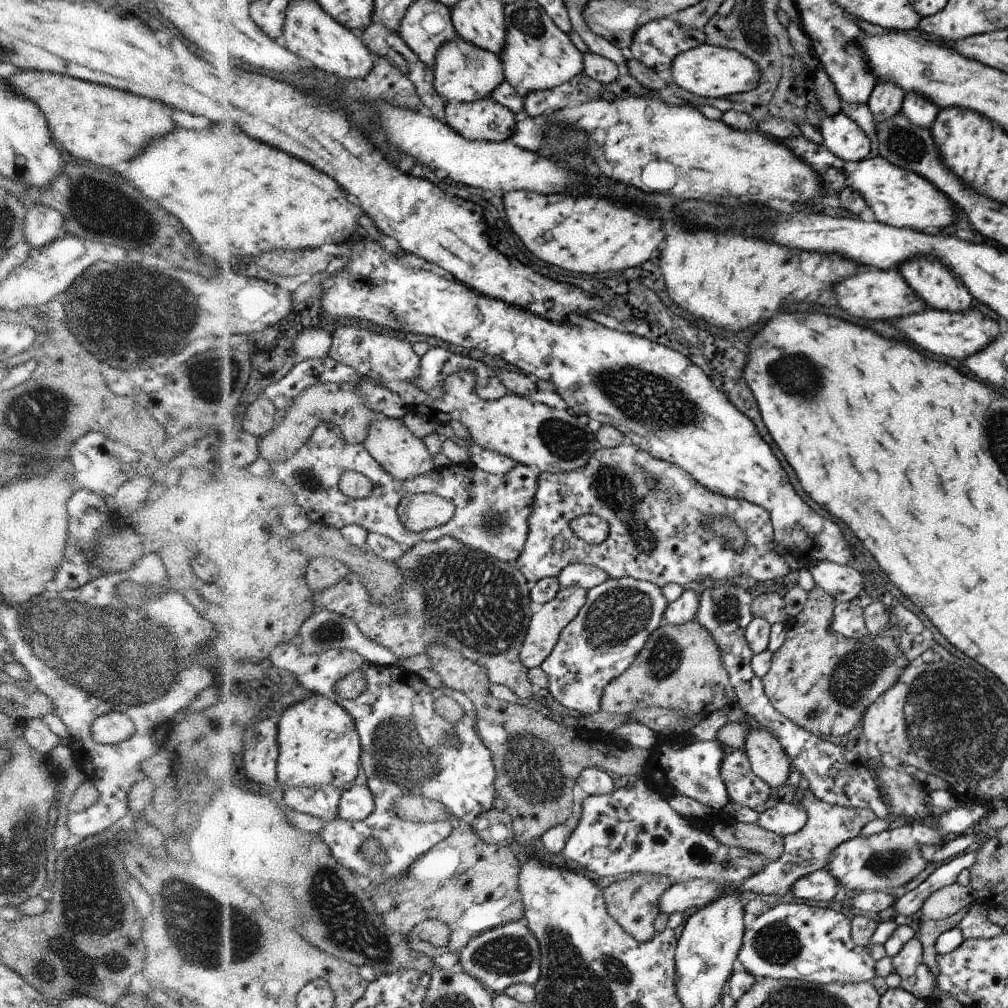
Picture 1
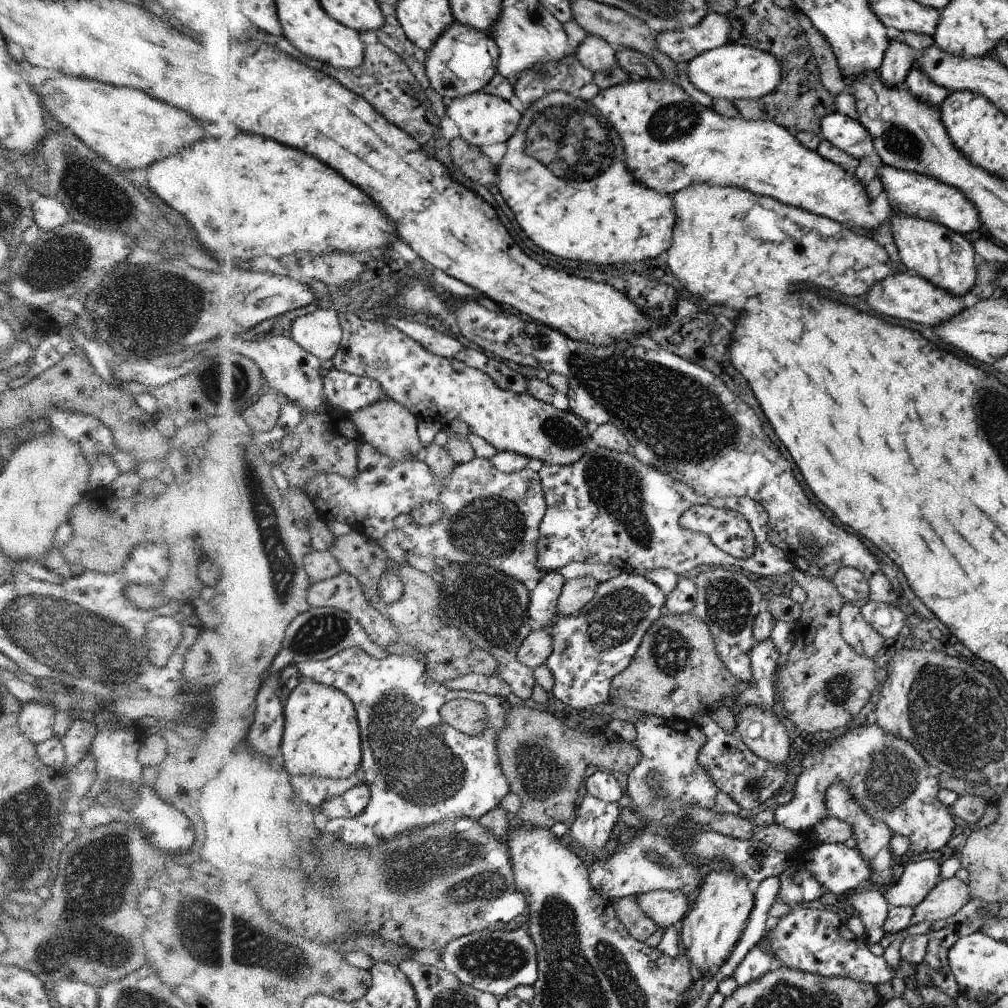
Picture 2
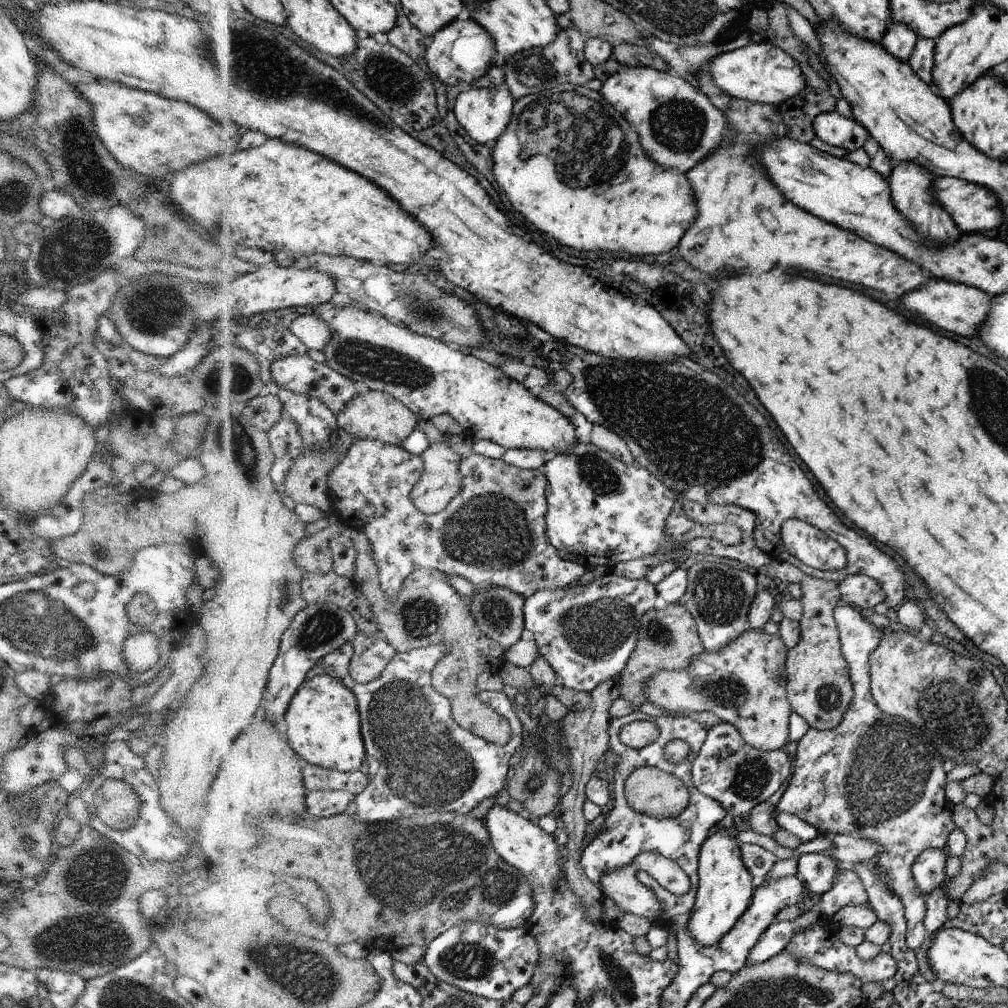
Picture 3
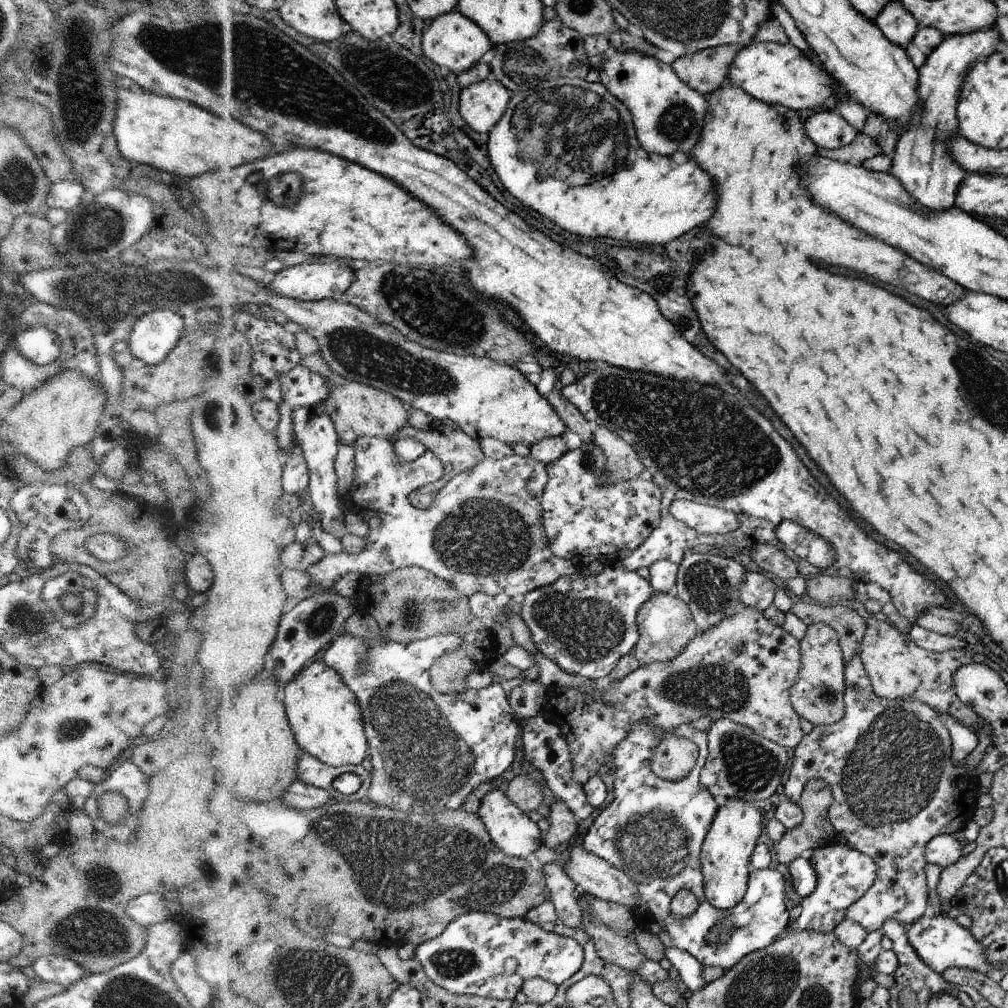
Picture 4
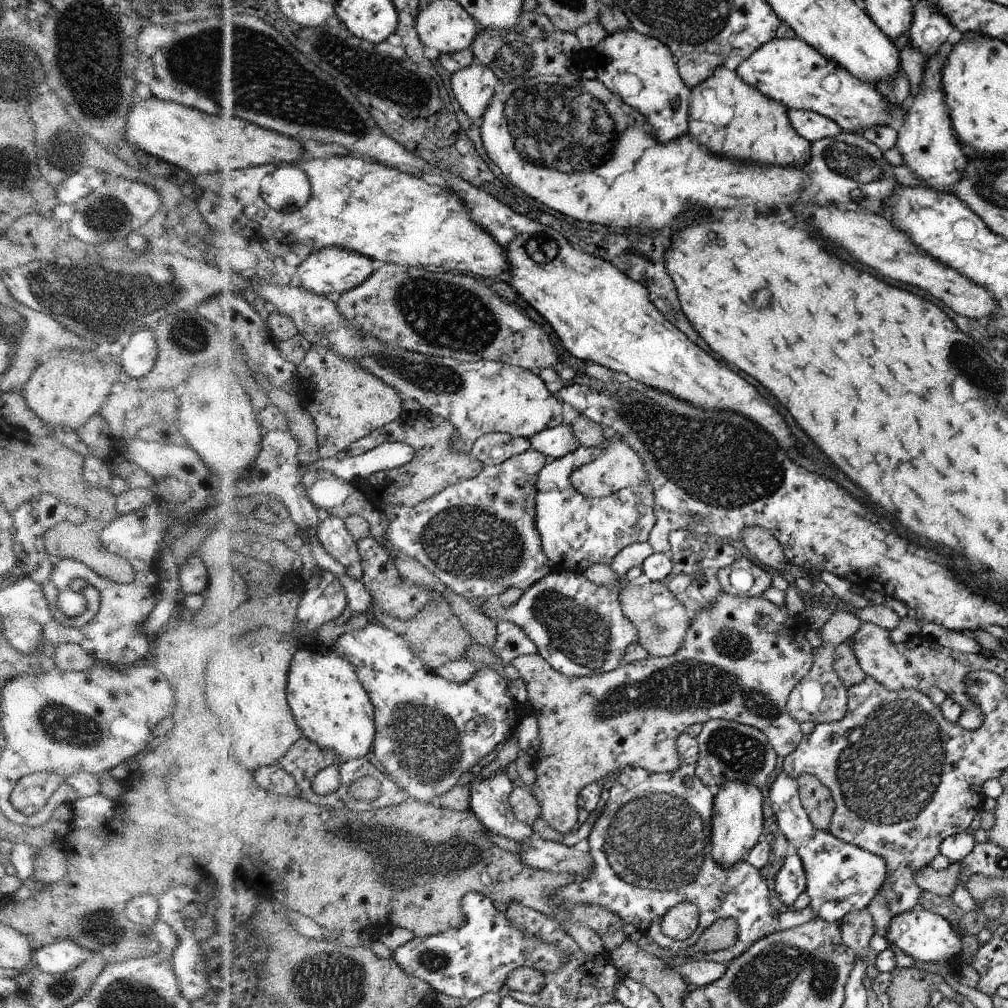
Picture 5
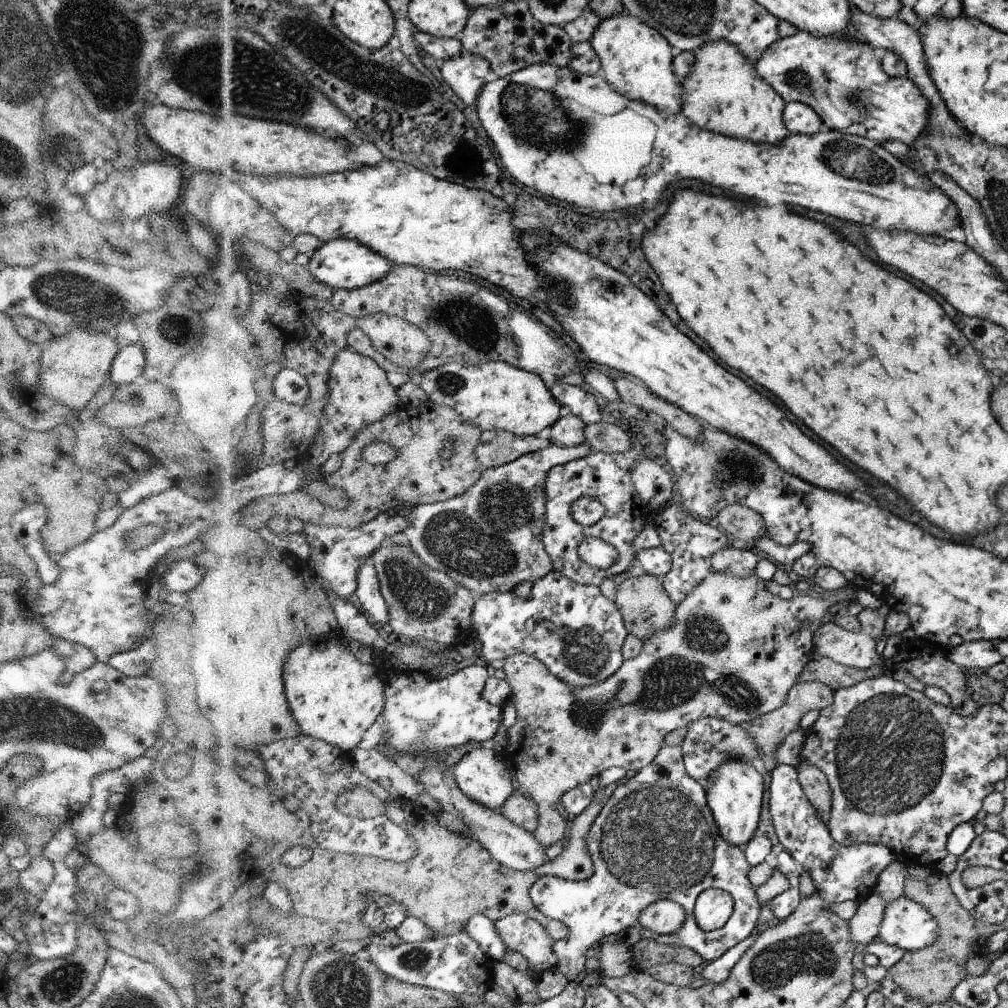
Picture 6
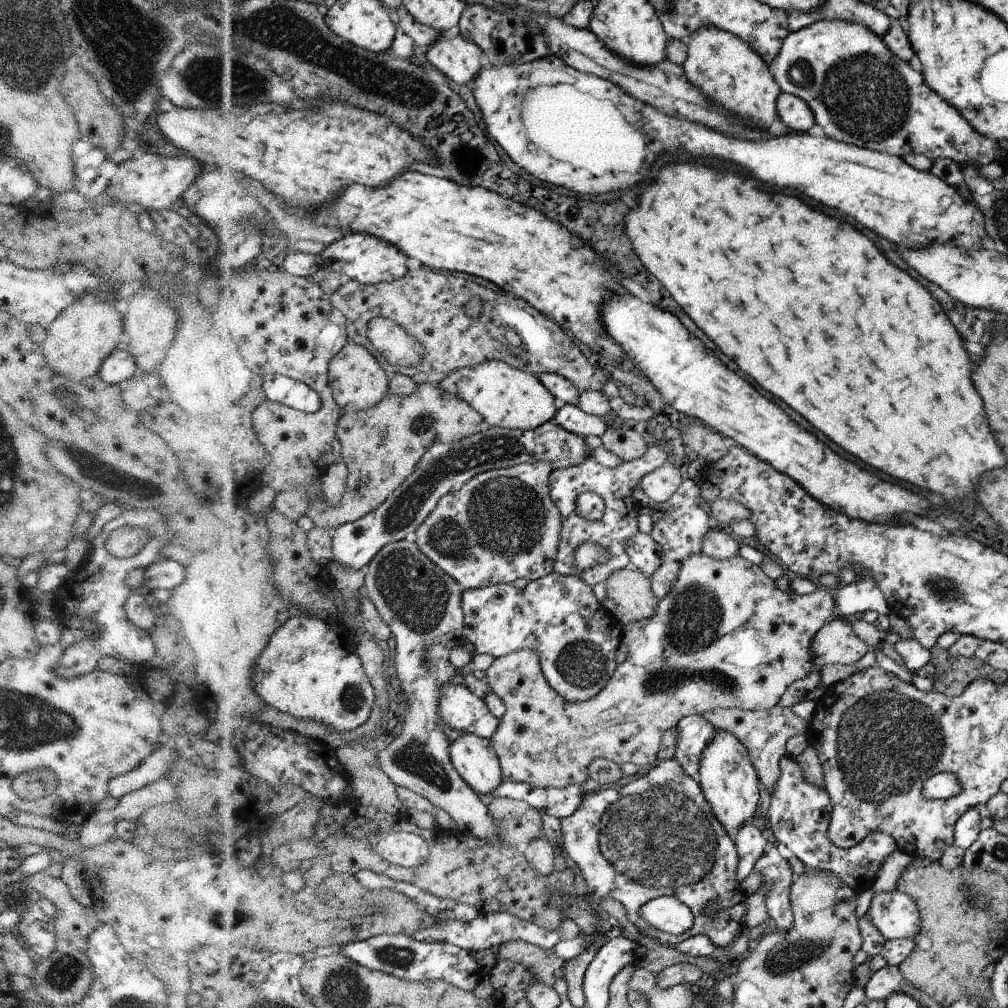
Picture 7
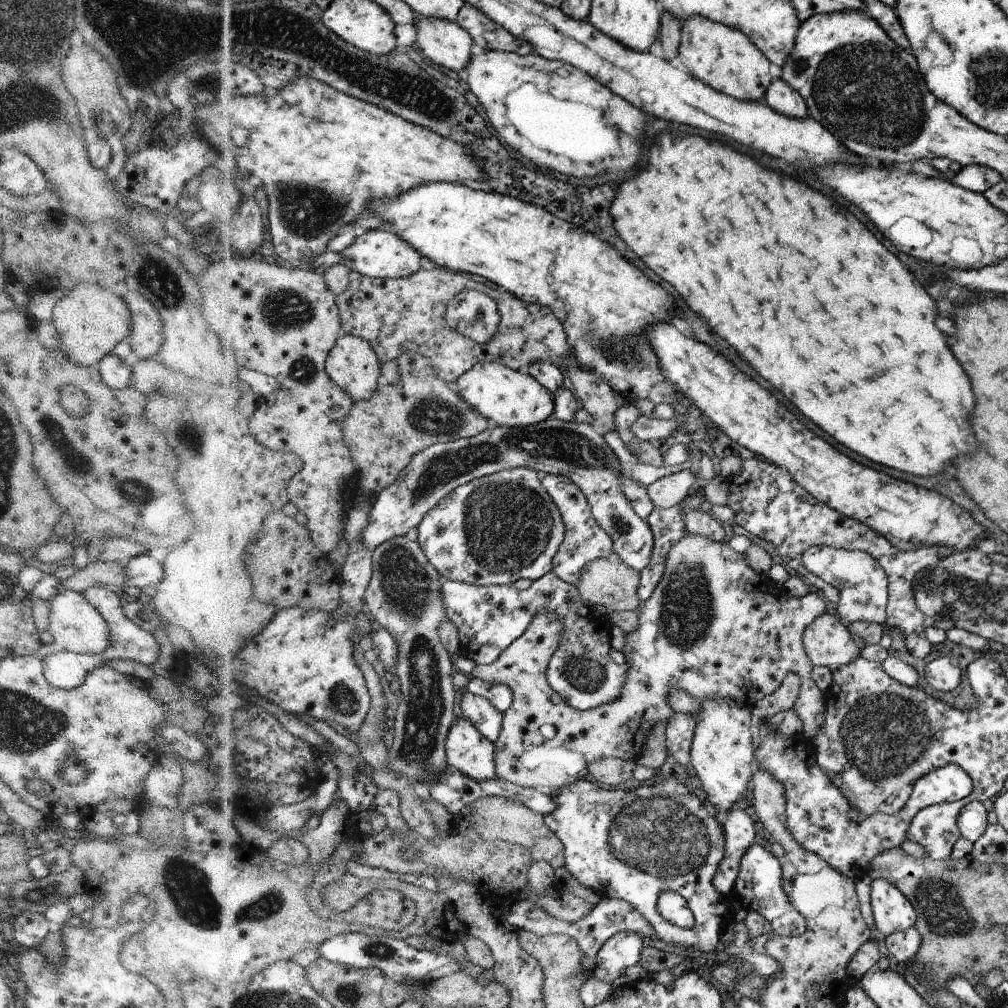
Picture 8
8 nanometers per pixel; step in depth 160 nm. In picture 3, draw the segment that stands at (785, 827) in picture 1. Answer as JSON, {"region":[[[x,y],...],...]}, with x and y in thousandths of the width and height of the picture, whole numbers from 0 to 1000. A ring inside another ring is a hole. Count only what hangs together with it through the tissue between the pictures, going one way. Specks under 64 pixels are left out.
{"region":[[[837,599],[830,603],[835,645],[842,658],[842,669],[846,677],[847,692],[833,718],[826,723],[812,724],[803,721],[802,726],[788,736],[788,770],[774,792],[769,807],[782,807],[809,819],[815,829],[847,827],[868,834],[874,842],[868,859],[876,866],[882,882],[892,889],[898,901],[900,913],[900,937],[909,945],[922,925],[917,919],[922,908],[922,897],[915,891],[914,883],[906,868],[906,857],[919,842],[938,842],[941,827],[950,821],[946,812],[946,796],[938,788],[938,778],[943,763],[938,761],[938,753],[915,724],[897,711],[879,708],[866,692],[864,685],[863,653],[874,637],[875,626],[857,612],[857,607]]]}

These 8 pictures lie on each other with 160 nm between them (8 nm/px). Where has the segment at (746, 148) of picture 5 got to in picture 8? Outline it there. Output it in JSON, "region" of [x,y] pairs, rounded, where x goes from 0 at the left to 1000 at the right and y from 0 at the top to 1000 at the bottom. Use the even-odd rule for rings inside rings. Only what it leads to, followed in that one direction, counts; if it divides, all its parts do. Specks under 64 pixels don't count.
{"region":[[[694,15],[676,22],[673,62],[692,79],[735,100],[753,100],[764,83],[763,58],[736,31]]]}

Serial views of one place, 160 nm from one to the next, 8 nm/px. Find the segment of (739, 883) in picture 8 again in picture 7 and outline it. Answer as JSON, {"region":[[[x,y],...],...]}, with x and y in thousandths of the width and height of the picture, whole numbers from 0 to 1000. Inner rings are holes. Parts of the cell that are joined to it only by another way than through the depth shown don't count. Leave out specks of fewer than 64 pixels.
{"region":[[[770,840],[765,841],[749,855],[747,859],[747,865],[752,866],[757,870],[758,877],[762,877],[764,881],[759,887],[759,898],[761,901],[761,907],[763,914],[768,913],[770,916],[770,924],[782,924],[787,919],[788,908],[787,901],[783,892],[784,880],[788,873],[788,866],[784,862],[784,858],[780,853],[780,850],[776,850]]]}

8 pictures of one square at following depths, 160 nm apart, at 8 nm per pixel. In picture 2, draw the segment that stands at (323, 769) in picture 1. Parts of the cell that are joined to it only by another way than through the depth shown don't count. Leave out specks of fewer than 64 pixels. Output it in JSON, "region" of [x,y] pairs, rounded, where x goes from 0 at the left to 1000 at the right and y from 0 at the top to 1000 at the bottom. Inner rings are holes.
{"region":[[[305,674],[292,684],[284,698],[282,760],[294,770],[345,773],[361,756],[358,717],[351,694],[334,682]]]}

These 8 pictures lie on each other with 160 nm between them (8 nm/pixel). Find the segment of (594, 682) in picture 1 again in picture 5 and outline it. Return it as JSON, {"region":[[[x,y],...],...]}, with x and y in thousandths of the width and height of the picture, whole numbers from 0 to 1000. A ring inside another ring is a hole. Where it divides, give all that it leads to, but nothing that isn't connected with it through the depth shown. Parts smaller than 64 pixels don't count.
{"region":[[[644,537],[617,545],[606,562],[614,569],[614,575],[606,582],[593,580],[577,568],[550,564],[528,583],[520,585],[516,594],[504,602],[479,595],[479,608],[492,617],[512,619],[532,640],[533,647],[563,672],[605,668],[617,659],[621,644],[635,632],[635,626],[616,601],[616,585],[625,577],[621,574],[621,567],[637,561],[640,554],[649,548]]]}

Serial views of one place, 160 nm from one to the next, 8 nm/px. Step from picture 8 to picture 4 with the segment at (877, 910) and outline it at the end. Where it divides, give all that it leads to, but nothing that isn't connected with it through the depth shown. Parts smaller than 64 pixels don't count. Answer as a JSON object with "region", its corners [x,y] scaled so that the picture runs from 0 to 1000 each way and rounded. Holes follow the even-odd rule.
{"region":[[[919,906],[913,913],[907,914],[905,918],[899,919],[899,929],[902,936],[908,940],[909,946],[930,965],[937,965],[938,961],[955,960],[955,962],[969,962],[981,966],[984,970],[990,970],[982,962],[985,959],[978,954],[978,943],[962,926],[962,923],[948,916],[939,906]]]}

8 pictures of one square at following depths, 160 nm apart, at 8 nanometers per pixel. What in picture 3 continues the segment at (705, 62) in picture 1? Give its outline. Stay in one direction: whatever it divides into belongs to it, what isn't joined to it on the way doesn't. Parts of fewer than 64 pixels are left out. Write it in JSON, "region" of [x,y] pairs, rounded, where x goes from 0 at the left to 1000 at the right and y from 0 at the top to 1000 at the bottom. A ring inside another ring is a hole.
{"region":[[[760,41],[739,43],[731,49],[704,58],[705,75],[712,87],[728,98],[773,105],[792,95],[801,86],[795,65],[779,50]]]}

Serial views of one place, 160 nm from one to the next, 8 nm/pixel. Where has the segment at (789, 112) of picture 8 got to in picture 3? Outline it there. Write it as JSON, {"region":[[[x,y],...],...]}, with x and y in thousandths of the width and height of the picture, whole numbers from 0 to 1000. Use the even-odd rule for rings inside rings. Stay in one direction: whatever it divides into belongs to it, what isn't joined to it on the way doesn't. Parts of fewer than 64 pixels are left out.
{"region":[[[831,110],[813,112],[807,121],[810,136],[826,146],[841,151],[855,148],[862,131],[847,117],[835,115]]]}

